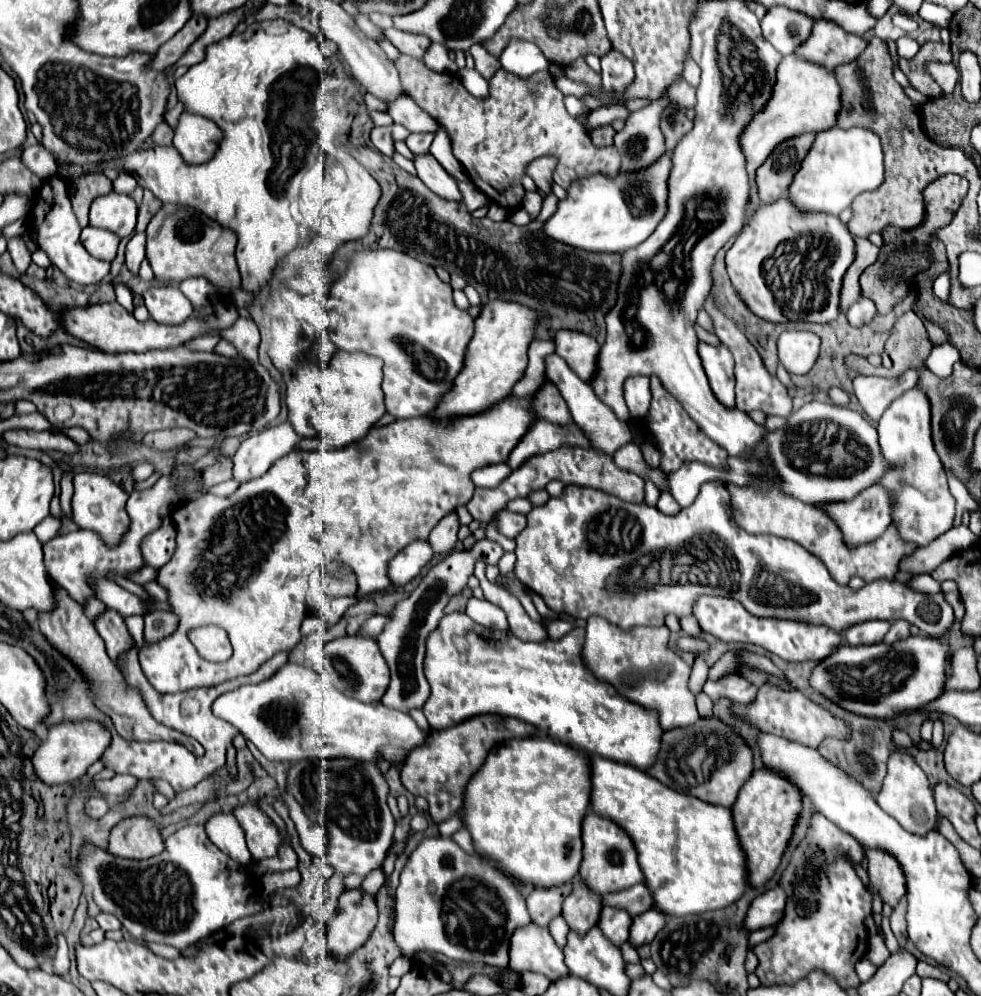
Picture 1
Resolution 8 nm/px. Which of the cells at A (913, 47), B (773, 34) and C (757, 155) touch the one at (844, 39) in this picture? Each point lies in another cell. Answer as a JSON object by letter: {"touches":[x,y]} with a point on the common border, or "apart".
{"A":"apart","B":{"touches":[806,38]},"C":{"touches":[813,62]}}

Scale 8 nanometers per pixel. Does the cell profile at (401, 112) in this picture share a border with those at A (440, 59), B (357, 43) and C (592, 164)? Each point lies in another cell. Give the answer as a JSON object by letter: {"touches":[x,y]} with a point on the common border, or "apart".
{"A":"apart","B":{"touches":[394,98]},"C":{"touches":[420,107]}}

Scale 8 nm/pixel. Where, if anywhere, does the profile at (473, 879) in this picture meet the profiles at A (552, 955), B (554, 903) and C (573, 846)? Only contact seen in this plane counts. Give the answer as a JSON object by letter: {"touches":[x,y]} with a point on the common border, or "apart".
{"A":{"touches":[509,942]},"B":{"touches":[527,909]},"C":{"touches":[496,868]}}

